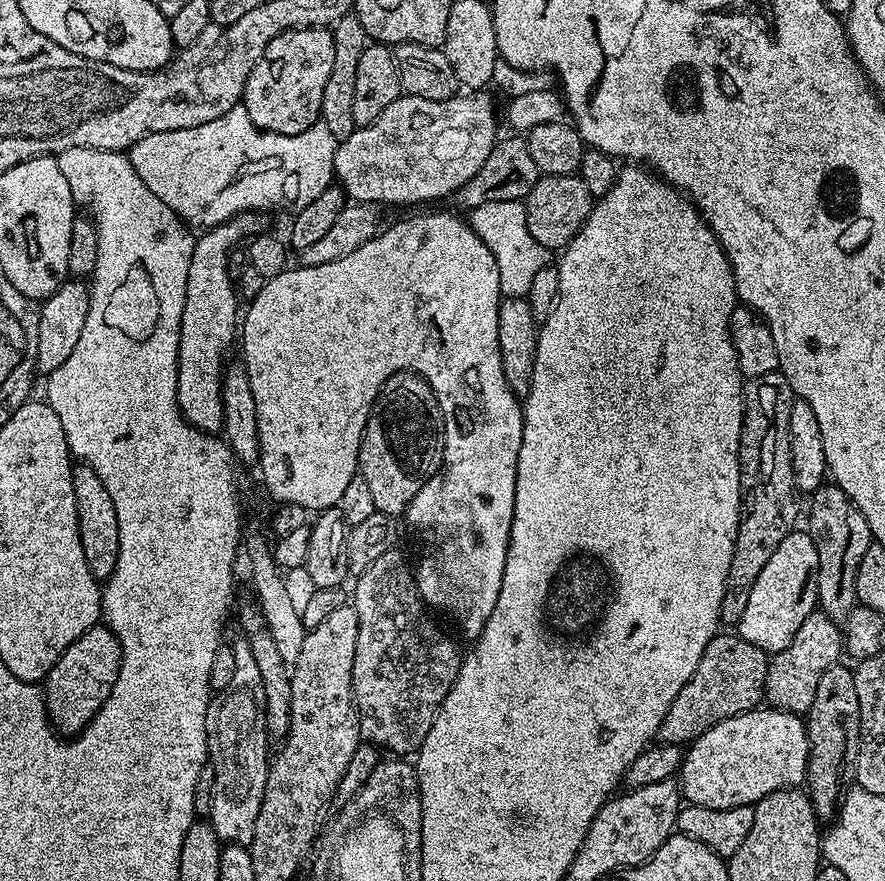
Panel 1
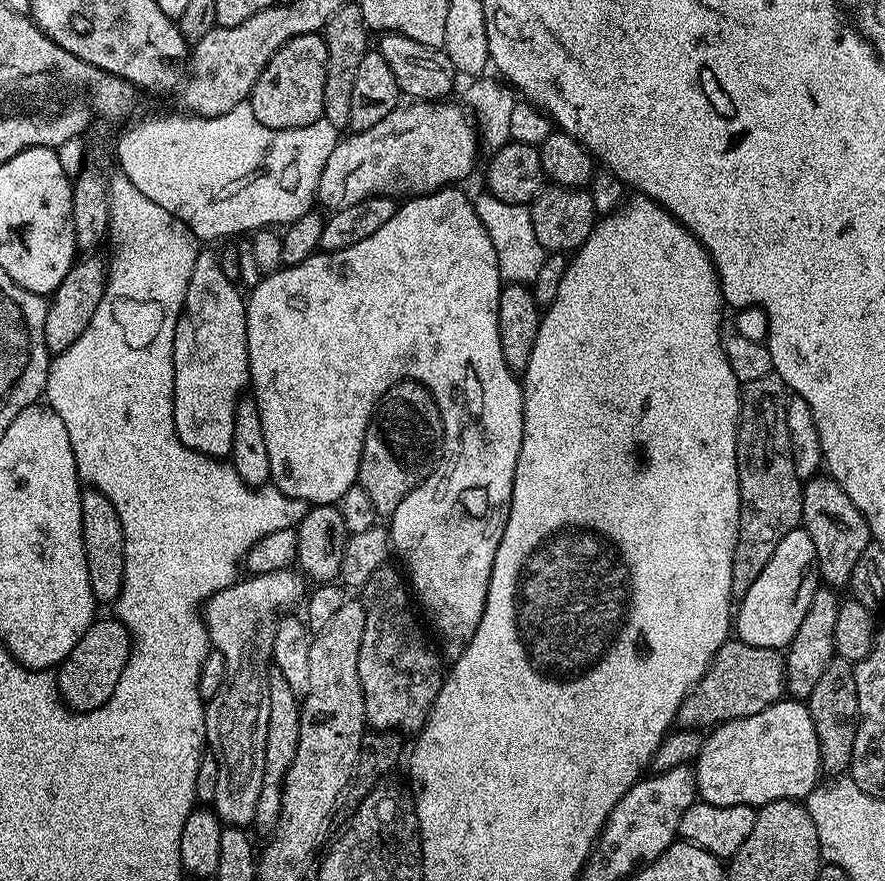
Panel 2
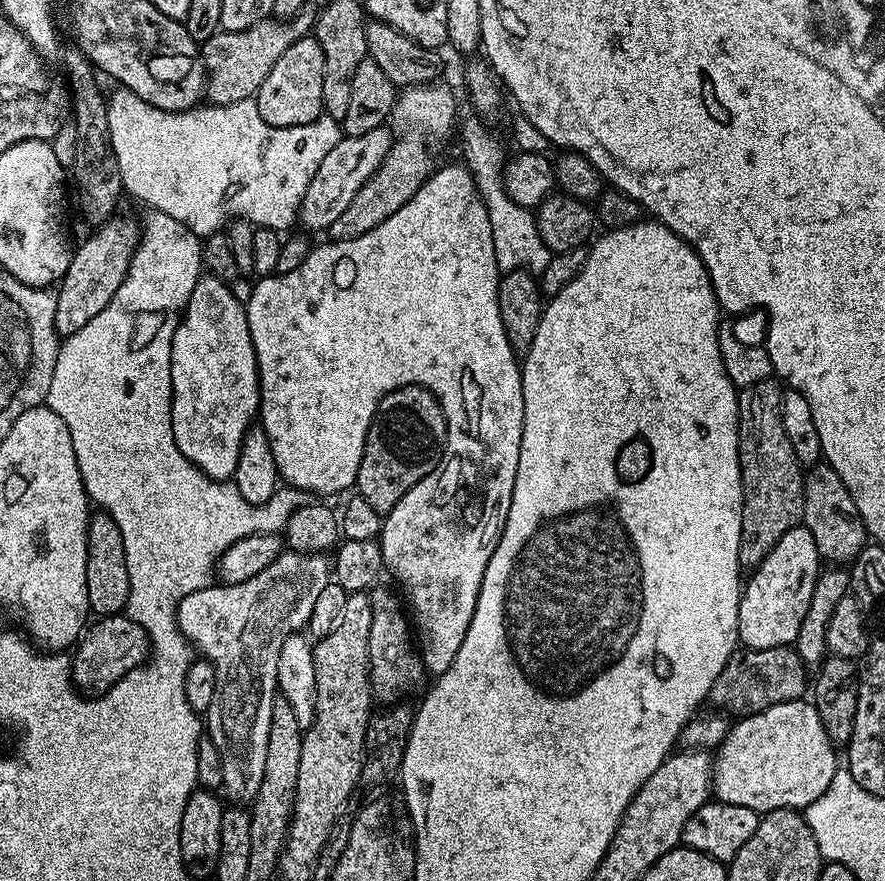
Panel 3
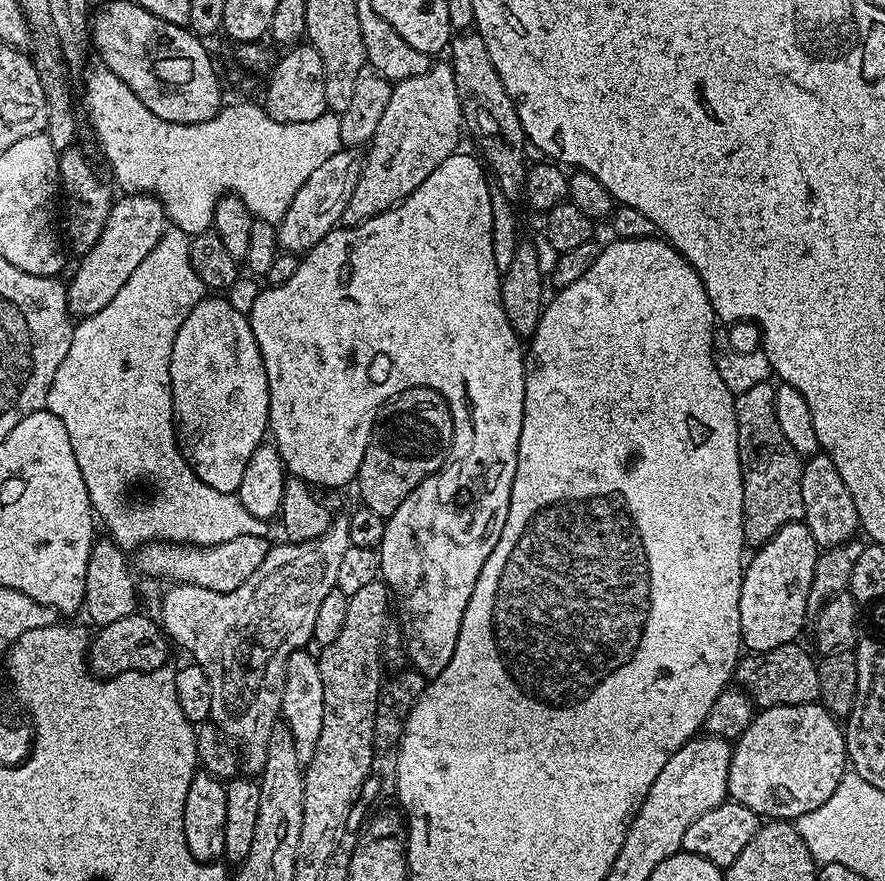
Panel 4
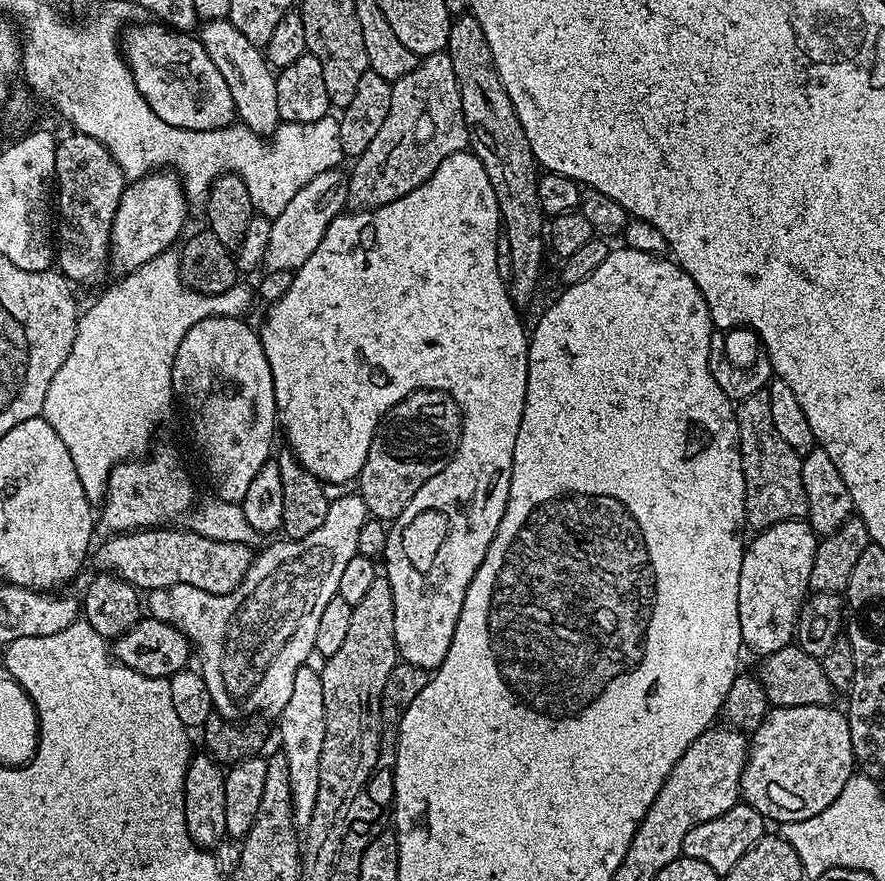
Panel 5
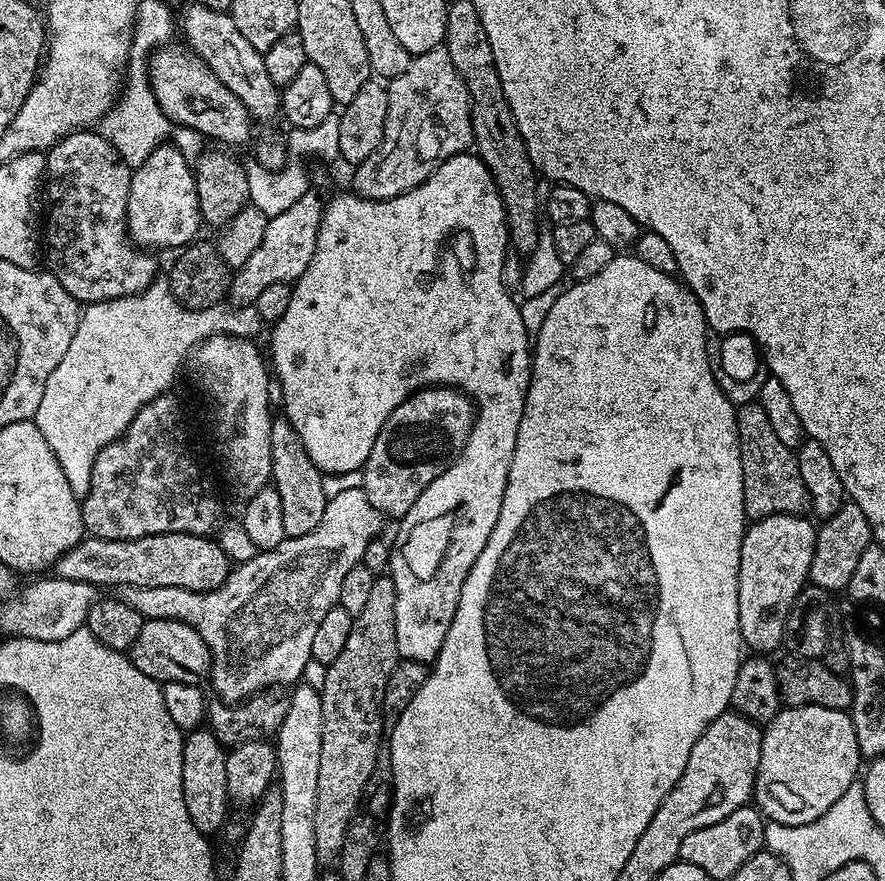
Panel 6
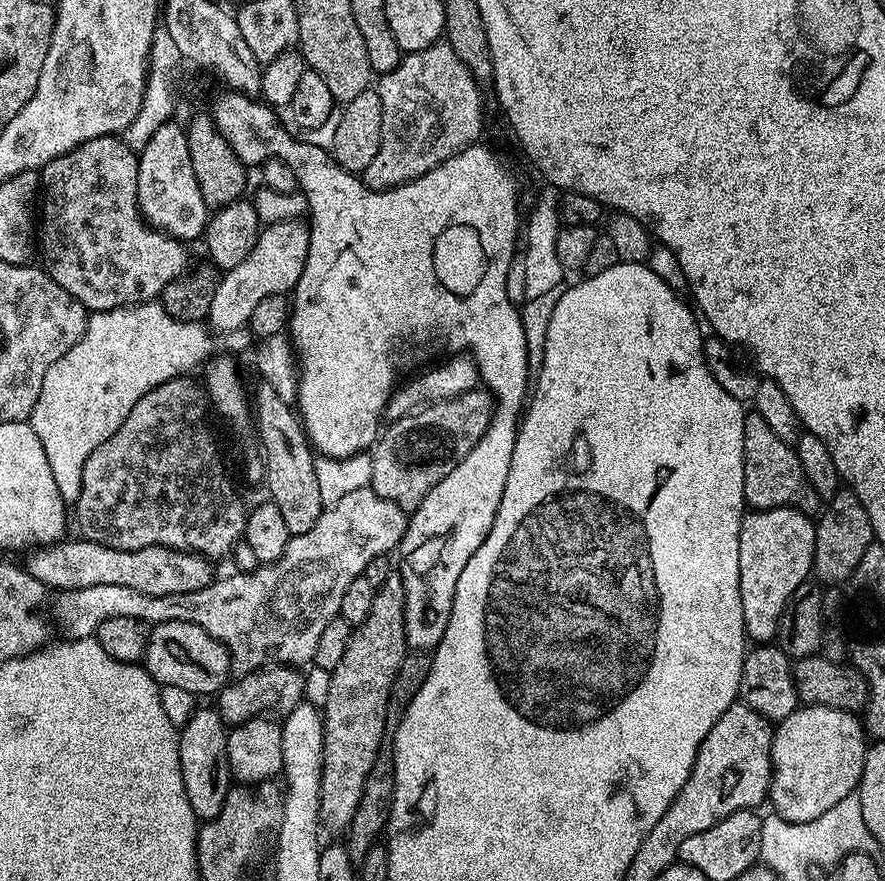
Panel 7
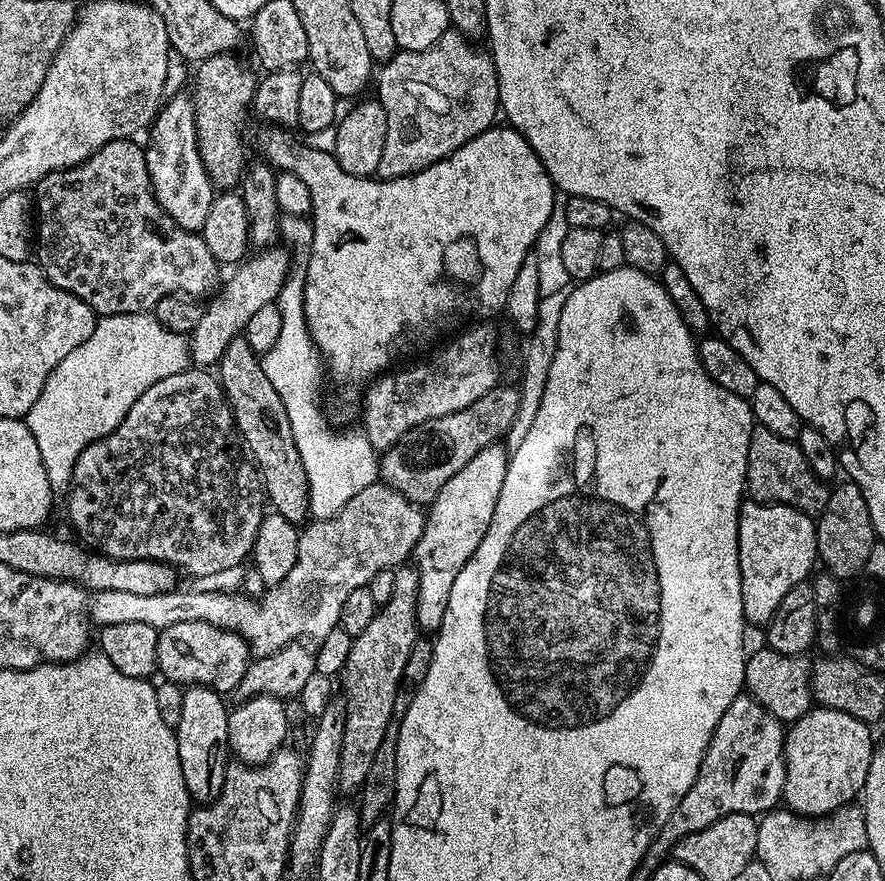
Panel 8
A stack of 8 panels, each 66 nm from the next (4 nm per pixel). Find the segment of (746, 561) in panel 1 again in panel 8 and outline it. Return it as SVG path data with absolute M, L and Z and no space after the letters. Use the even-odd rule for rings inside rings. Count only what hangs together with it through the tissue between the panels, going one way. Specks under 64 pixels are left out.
M753 427L746 466L746 492L755 503L785 504L802 514L818 518L826 510L829 491L829 485L810 470L799 443L778 438L778 434L770 434L765 428Z

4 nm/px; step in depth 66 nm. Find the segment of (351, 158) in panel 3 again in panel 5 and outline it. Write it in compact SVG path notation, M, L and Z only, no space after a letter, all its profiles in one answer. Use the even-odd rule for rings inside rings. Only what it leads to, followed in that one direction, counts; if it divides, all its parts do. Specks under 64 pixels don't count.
M331 168L306 182L294 198L290 198L286 210L282 214L271 217L270 242L266 246L266 258L263 267L267 271L286 270L295 273L296 269L318 250L318 242L322 242L322 234L326 234L326 226L334 222L334 218L345 211L348 203L348 186L346 176L340 168Z

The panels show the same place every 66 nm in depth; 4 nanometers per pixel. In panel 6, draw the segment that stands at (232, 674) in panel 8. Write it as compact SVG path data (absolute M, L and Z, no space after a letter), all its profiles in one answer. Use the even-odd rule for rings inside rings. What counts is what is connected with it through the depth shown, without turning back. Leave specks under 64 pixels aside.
M145 619L139 638L126 655L142 674L161 682L173 680L200 684L209 679L212 670L212 655L206 642L202 642L202 634L181 620Z

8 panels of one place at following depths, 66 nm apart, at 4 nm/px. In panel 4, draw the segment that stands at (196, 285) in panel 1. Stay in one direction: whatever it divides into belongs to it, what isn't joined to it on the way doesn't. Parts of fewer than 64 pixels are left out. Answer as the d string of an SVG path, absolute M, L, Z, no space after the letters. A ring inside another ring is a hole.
M212 294L198 301L172 343L176 356L170 356L168 373L170 380L176 380L176 396L172 399L174 420L184 420L184 412L260 412L265 417L268 415L270 390L266 382L266 366L252 333L251 319L220 296L223 295Z

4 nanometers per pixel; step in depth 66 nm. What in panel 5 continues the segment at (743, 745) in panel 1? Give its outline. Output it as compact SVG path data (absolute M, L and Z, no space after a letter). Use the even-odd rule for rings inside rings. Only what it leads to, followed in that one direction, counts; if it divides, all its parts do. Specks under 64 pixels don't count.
M790 706L789 708L772 708L767 718L762 722L762 726L758 726L755 732L751 733L750 743L748 745L748 761L744 764L742 778L740 779L740 795L743 803L748 804L754 810L758 810L758 814L762 814L765 821L772 822L772 820L777 820L777 825L780 826L797 824L806 818L814 818L814 814L822 814L822 810L826 810L826 806L830 806L830 802L834 802L834 798L838 798L838 794L842 794L842 786L846 786L848 779L853 776L855 764L856 755L850 742L848 718L841 709L839 712L836 706Z

